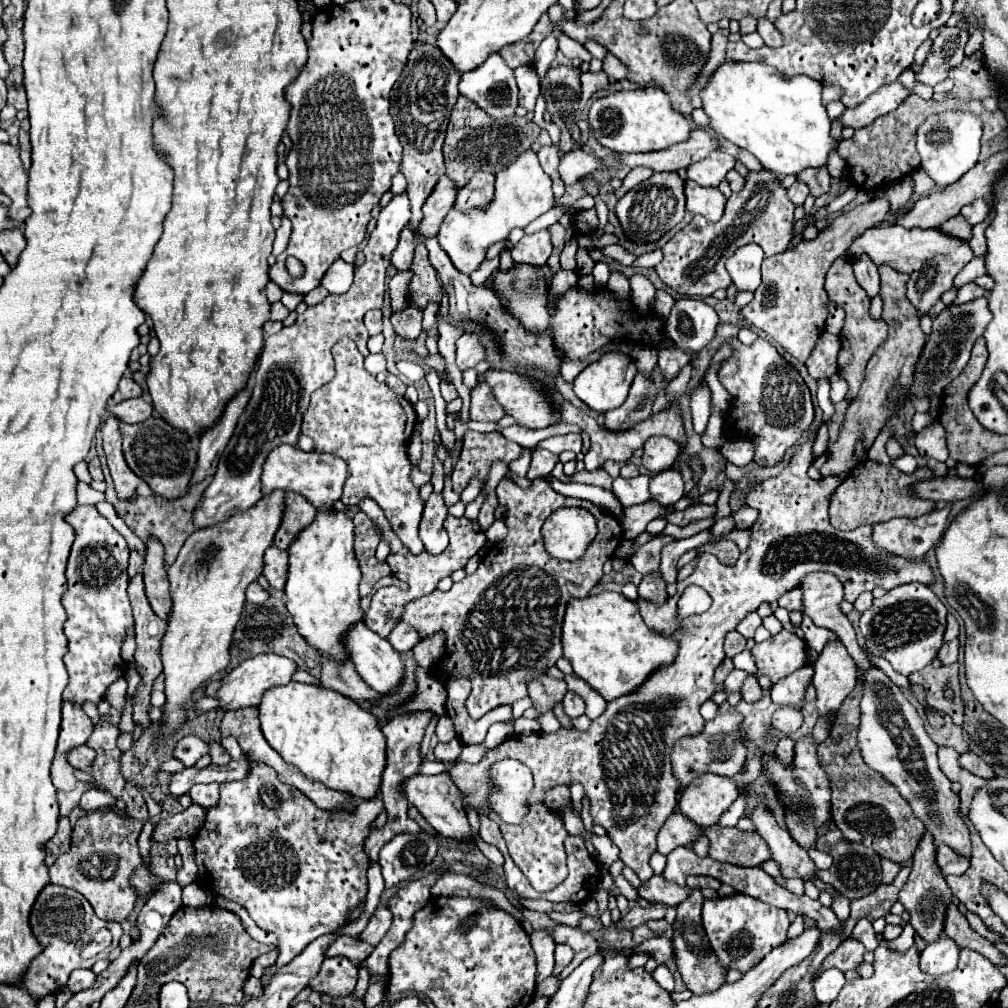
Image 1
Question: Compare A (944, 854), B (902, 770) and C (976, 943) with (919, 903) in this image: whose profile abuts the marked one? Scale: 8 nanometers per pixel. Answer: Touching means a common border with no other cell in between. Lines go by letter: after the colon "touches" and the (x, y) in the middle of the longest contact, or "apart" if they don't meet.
A: touches (936, 862)
B: touches (931, 836)
C: touches (944, 917)

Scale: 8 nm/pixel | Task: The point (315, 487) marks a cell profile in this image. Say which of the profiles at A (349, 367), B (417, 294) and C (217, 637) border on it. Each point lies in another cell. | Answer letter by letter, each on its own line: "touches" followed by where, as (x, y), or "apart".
A: touches (339, 458)
B: apart
C: touches (273, 491)

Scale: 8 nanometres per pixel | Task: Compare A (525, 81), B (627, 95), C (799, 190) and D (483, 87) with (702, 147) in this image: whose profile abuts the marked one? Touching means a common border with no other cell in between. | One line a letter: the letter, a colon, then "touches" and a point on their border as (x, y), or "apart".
A: apart
B: touches (655, 151)
C: apart
D: apart

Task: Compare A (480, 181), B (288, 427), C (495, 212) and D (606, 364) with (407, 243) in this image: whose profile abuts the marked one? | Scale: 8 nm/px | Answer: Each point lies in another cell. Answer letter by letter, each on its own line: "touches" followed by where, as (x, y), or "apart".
A: apart
B: touches (396, 244)
C: apart
D: apart

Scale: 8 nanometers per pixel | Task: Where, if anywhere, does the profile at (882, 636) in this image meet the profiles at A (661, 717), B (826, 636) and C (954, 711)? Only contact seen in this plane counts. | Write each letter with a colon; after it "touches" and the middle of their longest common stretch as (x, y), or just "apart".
A: touches (909, 583)
B: apart
C: touches (919, 669)

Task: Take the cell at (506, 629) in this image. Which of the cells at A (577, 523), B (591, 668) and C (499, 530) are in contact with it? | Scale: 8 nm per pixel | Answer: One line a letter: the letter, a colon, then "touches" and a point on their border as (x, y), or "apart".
A: touches (586, 548)
B: touches (562, 620)
C: touches (505, 535)

